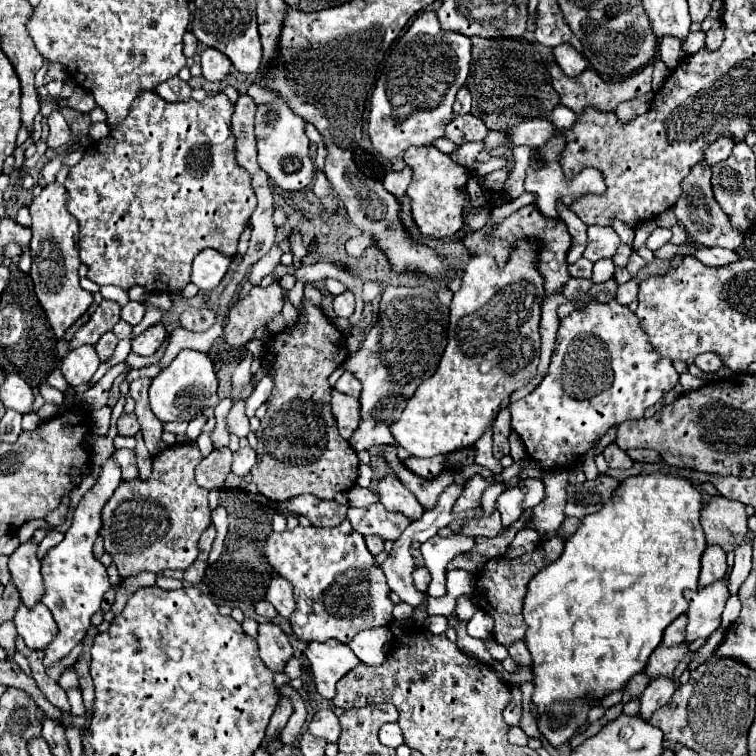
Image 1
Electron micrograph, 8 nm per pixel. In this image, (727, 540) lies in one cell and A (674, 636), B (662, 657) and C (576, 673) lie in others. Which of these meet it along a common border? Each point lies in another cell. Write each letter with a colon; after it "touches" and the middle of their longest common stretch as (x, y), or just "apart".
A: apart
B: apart
C: touches (701, 526)

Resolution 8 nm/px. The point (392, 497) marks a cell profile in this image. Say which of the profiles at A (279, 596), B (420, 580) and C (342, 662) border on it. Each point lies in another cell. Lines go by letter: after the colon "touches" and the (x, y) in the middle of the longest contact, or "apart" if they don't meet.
A: apart
B: apart
C: apart

